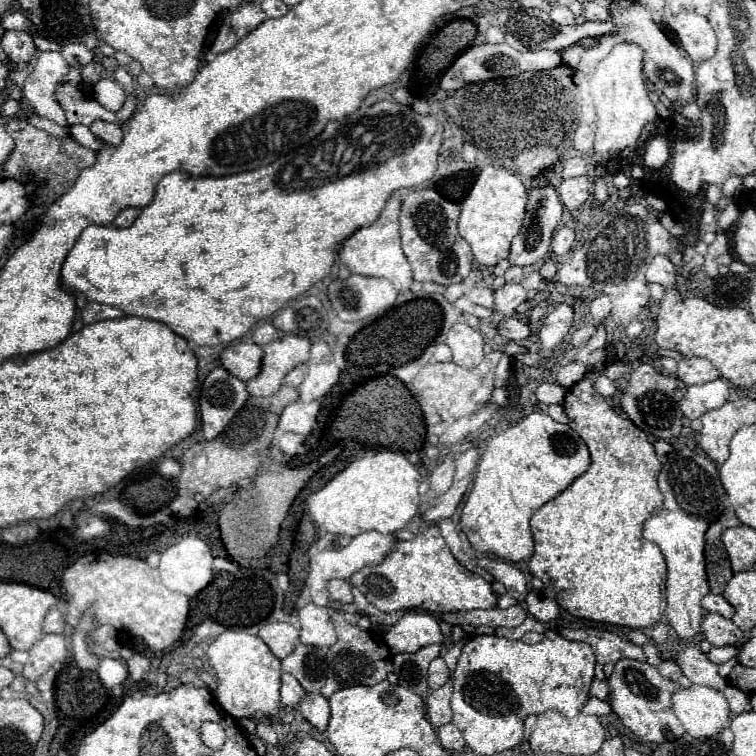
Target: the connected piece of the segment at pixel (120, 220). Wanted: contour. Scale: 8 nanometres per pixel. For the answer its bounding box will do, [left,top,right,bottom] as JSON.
[111,208,139,228]

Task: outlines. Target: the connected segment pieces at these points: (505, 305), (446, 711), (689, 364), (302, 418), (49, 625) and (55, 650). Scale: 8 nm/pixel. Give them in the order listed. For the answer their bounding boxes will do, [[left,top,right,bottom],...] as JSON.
[[495,282,527,314],[427,680,453,728],[677,358,721,384],[279,400,319,436],[43,608,65,632],[23,634,69,680]]

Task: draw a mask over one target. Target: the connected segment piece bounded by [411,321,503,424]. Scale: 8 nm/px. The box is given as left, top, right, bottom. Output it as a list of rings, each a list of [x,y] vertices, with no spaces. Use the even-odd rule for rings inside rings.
[[[443,321],[441,332],[435,340],[434,353],[438,362],[447,362],[447,364],[429,364],[429,366],[421,368],[415,382],[411,384],[411,390],[419,398],[419,402],[435,406],[437,412],[441,414],[443,422],[447,422],[447,424],[451,424],[467,414],[473,414],[477,408],[481,408],[485,402],[491,400],[491,392],[495,388],[495,368],[503,356],[501,350],[495,350],[495,352],[487,354],[485,360],[477,368],[471,368],[471,370],[453,364],[451,349],[445,344],[445,336],[449,326],[455,326],[455,324],[444,324]]]

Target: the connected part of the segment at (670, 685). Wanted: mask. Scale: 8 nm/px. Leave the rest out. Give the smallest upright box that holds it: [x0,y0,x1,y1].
[611,660,685,742]

